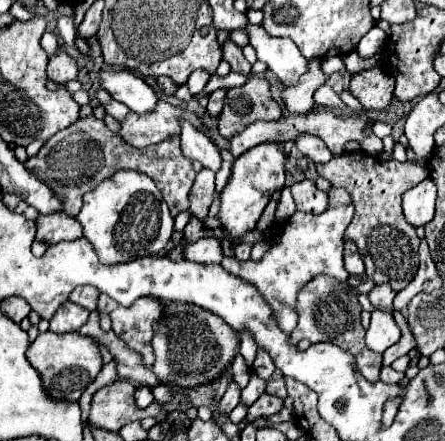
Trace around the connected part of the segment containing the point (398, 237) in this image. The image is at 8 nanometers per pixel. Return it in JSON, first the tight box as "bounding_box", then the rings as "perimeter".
{"bounding_box":[316,151,428,291],"perimeter":[[[364,151],[344,153],[332,157],[326,165],[316,165],[318,175],[328,179],[334,187],[342,187],[350,193],[356,207],[350,225],[346,227],[344,241],[354,241],[360,257],[366,265],[366,277],[376,285],[398,283],[398,291],[404,289],[418,269],[418,235],[416,229],[404,219],[402,195],[428,177],[428,169],[414,163],[382,161],[380,157],[366,155]]]}

